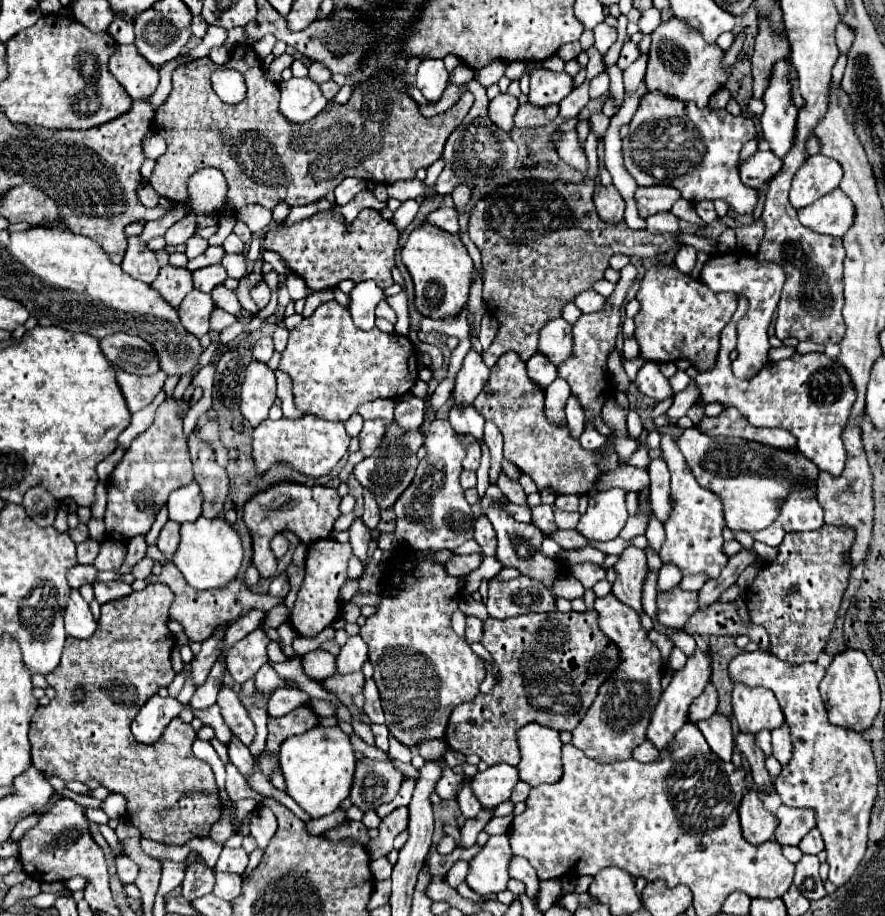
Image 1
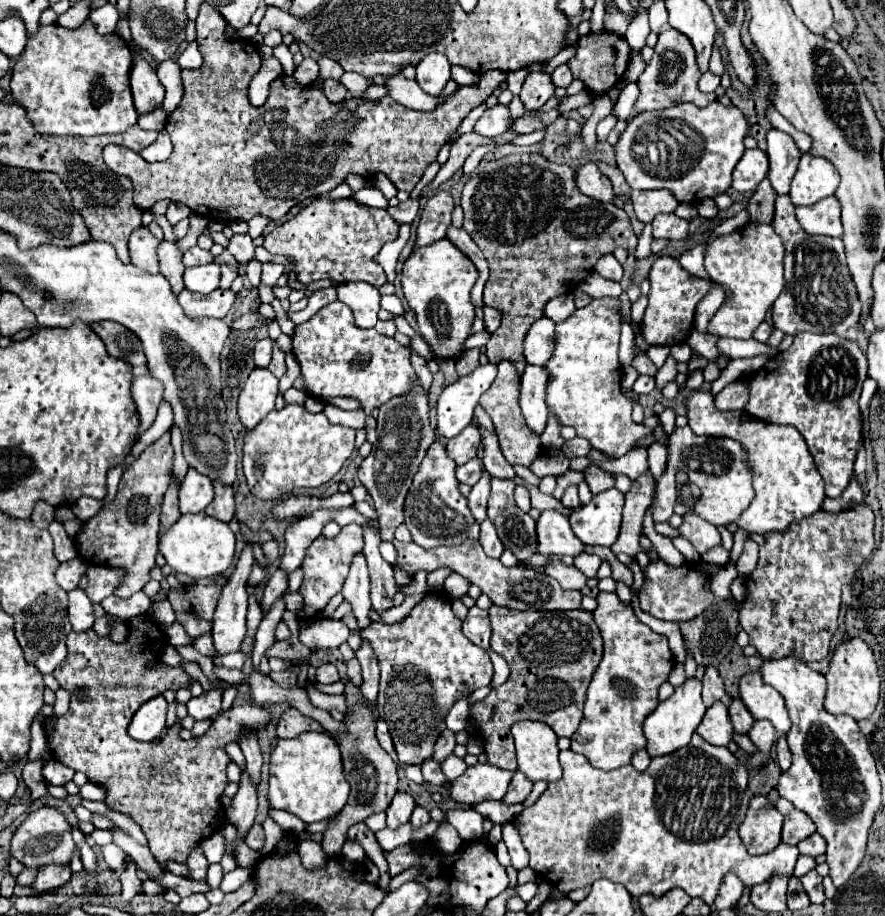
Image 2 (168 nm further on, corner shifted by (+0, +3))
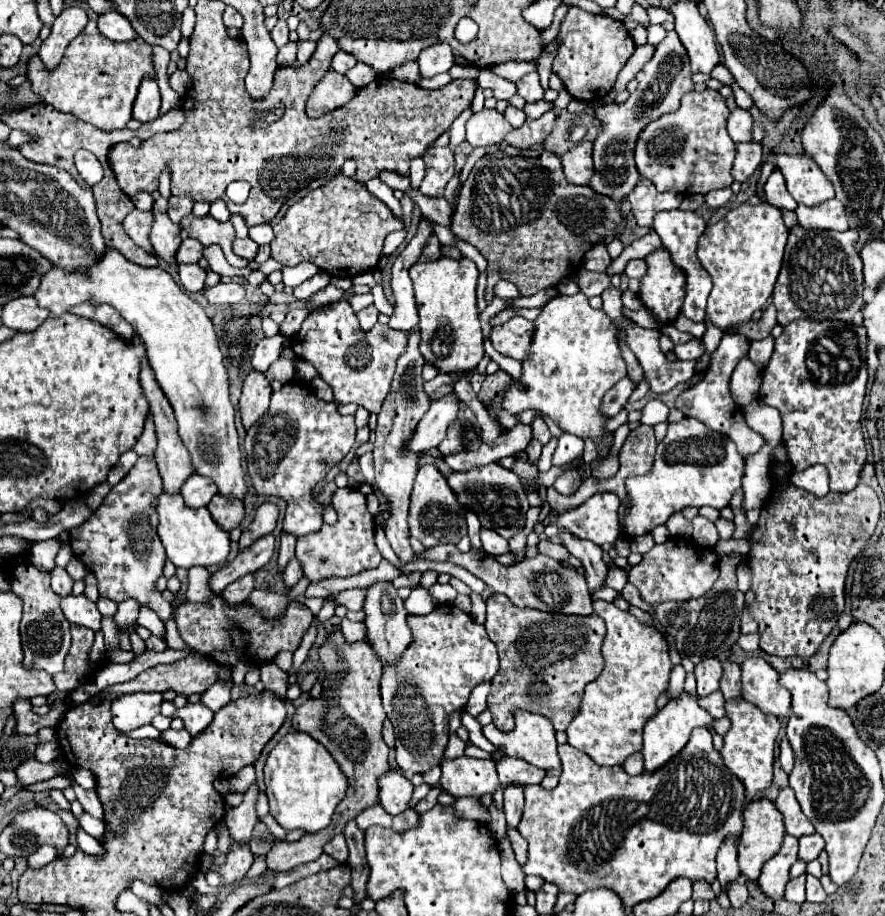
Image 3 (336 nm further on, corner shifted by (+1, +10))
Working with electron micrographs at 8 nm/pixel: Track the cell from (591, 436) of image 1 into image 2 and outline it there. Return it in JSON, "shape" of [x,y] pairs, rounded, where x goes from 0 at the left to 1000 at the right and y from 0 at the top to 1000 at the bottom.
{"shape":[[[658,478],[642,480],[642,483],[637,483],[637,487],[635,487],[635,493],[637,493],[642,500],[662,498],[667,491],[669,491],[669,487],[667,487],[662,480],[658,480]]]}

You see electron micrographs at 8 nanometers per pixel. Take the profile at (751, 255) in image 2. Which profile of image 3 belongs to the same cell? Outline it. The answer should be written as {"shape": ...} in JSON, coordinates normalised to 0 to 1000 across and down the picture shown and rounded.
{"shape":[[[840,222],[831,228],[826,228],[815,241],[799,248],[797,254],[790,259],[788,281],[806,305],[806,318],[801,322],[801,329],[799,329],[799,346],[803,348],[803,353],[810,359],[826,361],[835,353],[844,353],[855,337],[864,335],[867,326],[873,320],[873,313],[876,313],[876,307],[878,307],[878,300],[882,294],[889,254],[892,254],[892,250],[887,248],[878,226],[867,224],[867,222],[858,222],[858,224]]]}

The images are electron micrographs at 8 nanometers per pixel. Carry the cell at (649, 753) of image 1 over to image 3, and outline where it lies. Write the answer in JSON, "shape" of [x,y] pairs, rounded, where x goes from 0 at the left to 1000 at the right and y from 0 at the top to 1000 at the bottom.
{"shape":[[[722,820],[722,822],[713,824],[713,826],[704,833],[704,840],[708,840],[708,844],[713,844],[713,846],[722,846],[722,844],[727,842],[727,822]]]}

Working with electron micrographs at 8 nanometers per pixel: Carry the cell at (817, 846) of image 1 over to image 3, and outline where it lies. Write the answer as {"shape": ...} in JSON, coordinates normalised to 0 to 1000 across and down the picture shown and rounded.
{"shape":[[[925,909],[903,914],[903,938],[914,942],[914,940],[923,938],[923,933],[930,929],[930,925],[932,925],[932,918]]]}

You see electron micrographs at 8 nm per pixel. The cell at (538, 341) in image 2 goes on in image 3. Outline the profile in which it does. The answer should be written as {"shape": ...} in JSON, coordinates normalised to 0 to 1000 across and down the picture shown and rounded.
{"shape":[[[580,346],[577,350],[555,359],[557,379],[577,392],[586,394],[591,394],[591,390],[595,392],[600,372],[602,372],[602,353],[591,346]]]}

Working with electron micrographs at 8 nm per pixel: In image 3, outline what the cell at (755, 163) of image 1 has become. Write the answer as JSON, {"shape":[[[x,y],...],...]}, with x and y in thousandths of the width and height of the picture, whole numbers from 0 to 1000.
{"shape":[[[846,154],[846,156],[833,156],[833,171],[828,176],[828,184],[826,191],[831,198],[844,198],[855,182],[860,180],[860,156],[855,154]]]}

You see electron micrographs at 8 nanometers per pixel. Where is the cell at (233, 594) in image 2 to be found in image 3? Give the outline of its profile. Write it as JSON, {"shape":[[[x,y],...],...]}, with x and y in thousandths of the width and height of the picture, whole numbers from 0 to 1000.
{"shape":[[[297,549],[293,556],[290,556],[290,562],[288,562],[288,569],[284,571],[281,580],[275,580],[272,582],[272,588],[270,588],[270,602],[277,602],[281,599],[281,595],[286,595],[290,588],[295,588],[297,584],[306,582],[311,578],[311,569],[313,569],[313,553],[308,549]]]}

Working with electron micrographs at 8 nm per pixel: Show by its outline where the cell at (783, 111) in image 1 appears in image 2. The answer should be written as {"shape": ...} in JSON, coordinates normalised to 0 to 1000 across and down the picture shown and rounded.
{"shape":[[[872,140],[868,144],[868,172],[870,172],[868,197],[872,201],[872,207],[879,214],[890,212],[893,197],[902,183],[904,164],[899,162],[897,153],[890,146]]]}

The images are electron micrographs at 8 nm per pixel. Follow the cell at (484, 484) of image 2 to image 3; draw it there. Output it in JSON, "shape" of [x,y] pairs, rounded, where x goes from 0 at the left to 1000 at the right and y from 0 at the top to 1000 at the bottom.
{"shape":[[[525,556],[525,567],[528,567],[528,573],[530,573],[532,597],[544,597],[544,591],[541,591],[541,578],[544,578],[544,569],[541,569],[541,564],[537,562],[537,558]]]}

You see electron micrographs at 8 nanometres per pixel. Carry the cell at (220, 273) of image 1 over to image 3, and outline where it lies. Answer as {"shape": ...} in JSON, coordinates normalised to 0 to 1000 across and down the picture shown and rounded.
{"shape":[[[223,287],[202,289],[202,305],[211,318],[227,318],[232,311],[232,302],[234,302],[234,296]]]}

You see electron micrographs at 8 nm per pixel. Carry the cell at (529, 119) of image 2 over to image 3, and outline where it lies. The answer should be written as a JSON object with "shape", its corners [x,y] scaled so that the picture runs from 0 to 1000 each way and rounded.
{"shape":[[[618,121],[614,123],[609,130],[595,130],[589,139],[580,141],[577,145],[571,147],[571,154],[580,160],[586,160],[586,163],[598,163],[598,160],[605,160],[605,158],[611,158],[616,154],[616,150],[623,145],[627,136],[627,123],[625,121]]]}

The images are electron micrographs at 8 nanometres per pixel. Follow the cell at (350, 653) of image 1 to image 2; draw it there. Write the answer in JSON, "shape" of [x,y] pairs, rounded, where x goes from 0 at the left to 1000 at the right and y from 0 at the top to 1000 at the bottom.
{"shape":[[[371,723],[371,725],[359,727],[359,731],[357,731],[357,745],[362,745],[362,747],[377,747],[382,742],[384,742],[384,738],[382,738],[382,731],[380,731],[377,725]]]}

